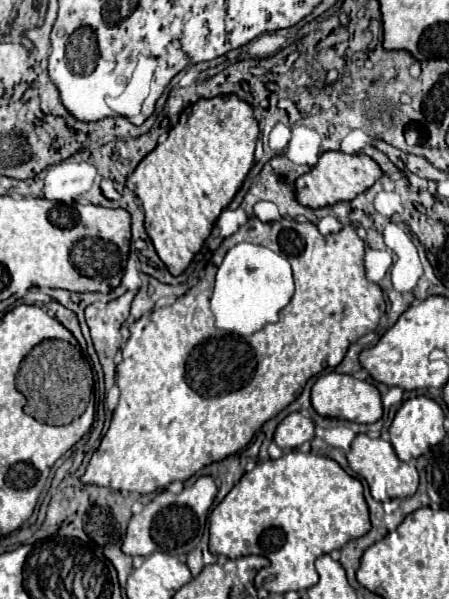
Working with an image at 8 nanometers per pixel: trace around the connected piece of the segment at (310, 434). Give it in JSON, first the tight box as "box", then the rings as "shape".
{"box":[274,413,314,449],"shape":[[[290,413],[276,427],[274,441],[282,449],[296,449],[306,441],[314,439],[314,421],[304,413]]]}

